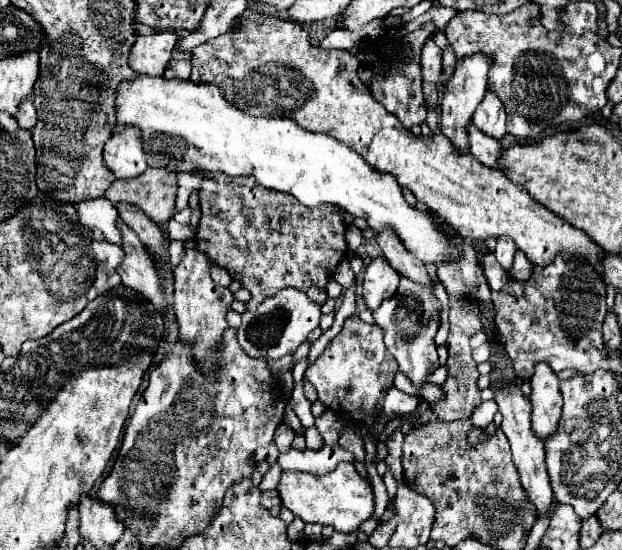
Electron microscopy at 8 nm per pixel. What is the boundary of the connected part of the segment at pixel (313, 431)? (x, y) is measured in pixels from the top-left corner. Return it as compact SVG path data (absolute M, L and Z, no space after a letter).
M316 426L308 428L304 438L306 438L306 446L312 448L312 450L320 450L320 448L324 448L324 440L322 440L322 436L320 436L320 432L318 432Z

